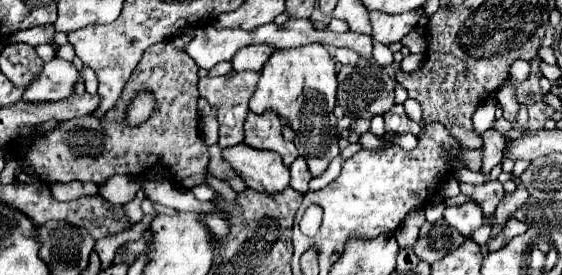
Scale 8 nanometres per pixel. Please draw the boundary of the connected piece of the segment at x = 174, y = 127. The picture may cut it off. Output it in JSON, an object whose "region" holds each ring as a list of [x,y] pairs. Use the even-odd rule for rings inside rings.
{"region":[[[173,42],[153,44],[143,52],[143,58],[133,70],[117,106],[107,112],[103,120],[85,116],[61,122],[53,132],[33,140],[31,148],[27,148],[25,142],[21,154],[29,164],[33,164],[33,170],[45,184],[81,180],[101,186],[115,174],[139,176],[153,166],[169,168],[173,182],[185,190],[205,184],[209,154],[199,136],[197,72],[199,66],[189,56],[183,56]],[[143,90],[155,92],[155,114],[139,126],[129,126],[125,122],[125,110]]]}

